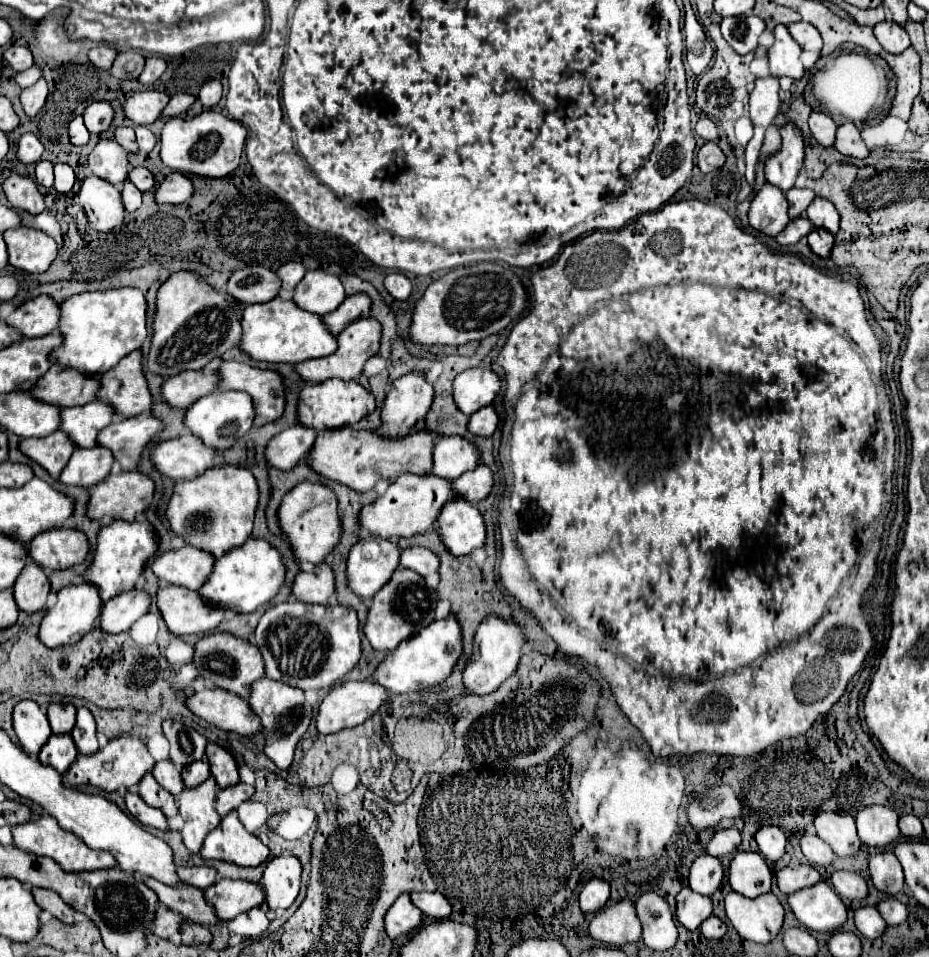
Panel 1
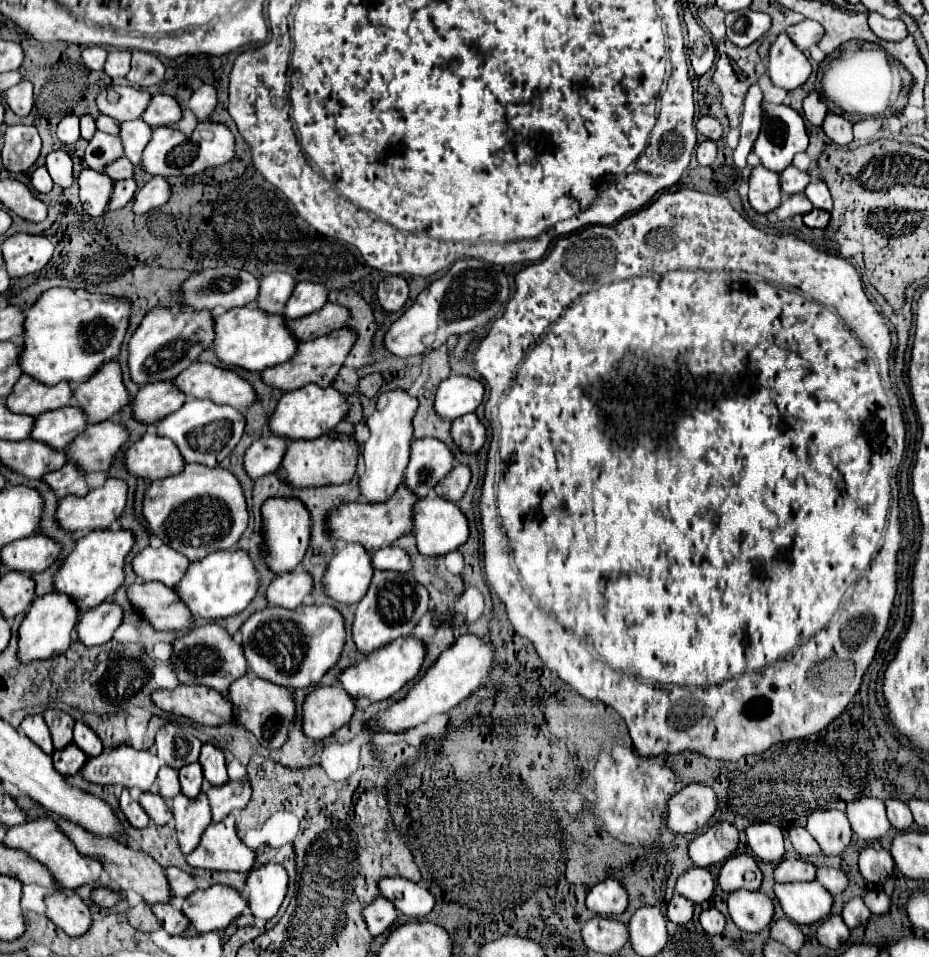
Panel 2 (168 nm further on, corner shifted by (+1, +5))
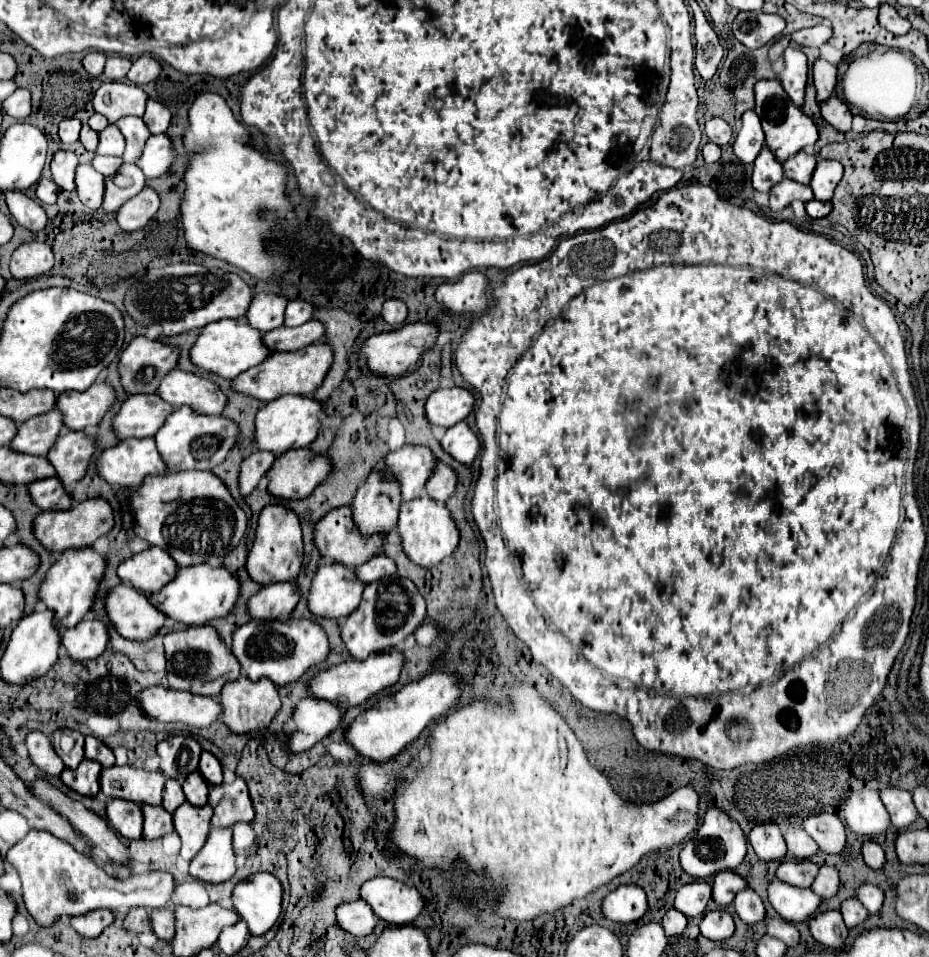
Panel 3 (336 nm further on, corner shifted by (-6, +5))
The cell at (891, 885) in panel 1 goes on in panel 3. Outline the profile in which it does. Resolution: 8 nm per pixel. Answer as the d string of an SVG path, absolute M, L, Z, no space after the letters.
M866 841L862 845L862 857L870 869L882 869L886 863L884 849L876 841Z

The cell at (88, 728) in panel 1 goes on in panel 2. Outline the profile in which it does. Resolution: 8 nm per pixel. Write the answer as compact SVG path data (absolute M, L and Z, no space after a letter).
M81 721L75 723L75 737L73 737L73 743L85 751L89 757L99 757L103 753L103 745L101 745L101 739Z

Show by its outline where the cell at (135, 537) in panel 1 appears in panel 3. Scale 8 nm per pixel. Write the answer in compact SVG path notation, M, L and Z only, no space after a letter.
M84 547L80 551L64 551L60 559L50 567L40 587L40 601L56 613L58 627L74 627L90 613L96 601L98 587L104 579L104 571L106 571L106 557L98 553L94 547Z

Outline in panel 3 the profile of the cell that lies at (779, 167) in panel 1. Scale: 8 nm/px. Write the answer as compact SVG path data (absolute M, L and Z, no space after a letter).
M768 79L768 81L756 83L754 111L758 113L758 117L762 121L762 129L766 133L766 147L776 155L778 163L784 163L786 159L790 159L804 147L808 147L808 145L812 147L818 141L818 129L816 129L814 121L788 99L788 95L782 89L782 85L778 83L778 79Z

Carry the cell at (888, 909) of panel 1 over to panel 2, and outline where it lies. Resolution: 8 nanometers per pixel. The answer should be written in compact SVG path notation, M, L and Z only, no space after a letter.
M867 891L863 895L863 901L873 915L883 915L885 911L889 911L889 903L891 903L885 893L877 893L877 891Z

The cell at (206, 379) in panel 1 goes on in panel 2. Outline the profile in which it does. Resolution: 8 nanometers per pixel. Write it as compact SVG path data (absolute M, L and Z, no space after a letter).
M157 383L157 385L145 385L139 389L139 393L133 399L131 411L133 419L151 425L161 421L163 417L177 411L185 401L185 395L177 395L173 391L173 383Z

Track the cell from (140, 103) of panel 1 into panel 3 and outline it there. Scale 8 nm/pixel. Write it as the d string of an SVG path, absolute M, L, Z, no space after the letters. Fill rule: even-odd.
M114 81L114 83L104 83L96 91L92 103L98 113L108 117L110 123L116 123L120 117L126 117L126 115L142 117L146 99L148 95L138 85L126 85L126 83ZM106 95L110 95L110 103L104 101Z

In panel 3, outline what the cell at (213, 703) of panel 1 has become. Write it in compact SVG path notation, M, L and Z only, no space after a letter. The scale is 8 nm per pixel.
M148 687L140 693L144 713L156 721L176 721L190 727L210 727L220 717L220 701L208 695L170 691L168 687Z

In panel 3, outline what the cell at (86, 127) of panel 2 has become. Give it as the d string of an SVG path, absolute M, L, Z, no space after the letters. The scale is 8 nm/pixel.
M86 123L82 125L82 131L80 131L80 141L82 145L88 149L88 151L94 151L98 147L98 133L92 131L92 127L88 127Z

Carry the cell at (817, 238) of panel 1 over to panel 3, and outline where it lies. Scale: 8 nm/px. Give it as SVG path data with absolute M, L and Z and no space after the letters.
M812 201L812 203L806 205L806 211L808 211L808 215L812 219L822 219L822 217L832 213L832 203L828 203L828 201L826 203L824 201Z

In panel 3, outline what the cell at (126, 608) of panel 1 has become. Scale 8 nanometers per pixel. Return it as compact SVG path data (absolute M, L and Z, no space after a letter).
M90 617L80 621L76 627L68 627L66 633L62 633L62 645L66 653L78 661L96 659L104 653L108 641L108 625Z

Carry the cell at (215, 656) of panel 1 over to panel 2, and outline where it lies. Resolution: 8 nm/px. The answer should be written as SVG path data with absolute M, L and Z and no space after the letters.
M217 623L201 625L173 641L173 653L169 659L173 673L183 685L205 685L225 695L229 685L247 673L245 655L241 645L231 639L231 635Z

